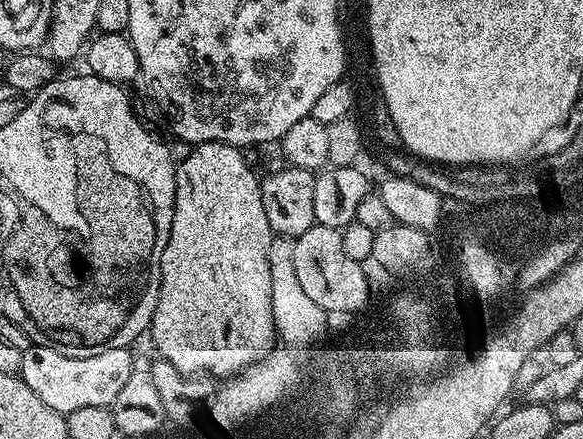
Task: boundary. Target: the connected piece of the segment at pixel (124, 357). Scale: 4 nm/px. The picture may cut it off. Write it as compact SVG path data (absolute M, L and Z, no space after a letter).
M28 345L23 351L19 374L37 396L41 396L41 404L53 408L53 412L67 415L77 412L77 408L108 408L115 405L117 392L125 388L131 371L136 369L137 362L131 359L131 350L126 346L109 348L105 352L97 352L97 356L84 358L67 358L62 350L50 345Z

